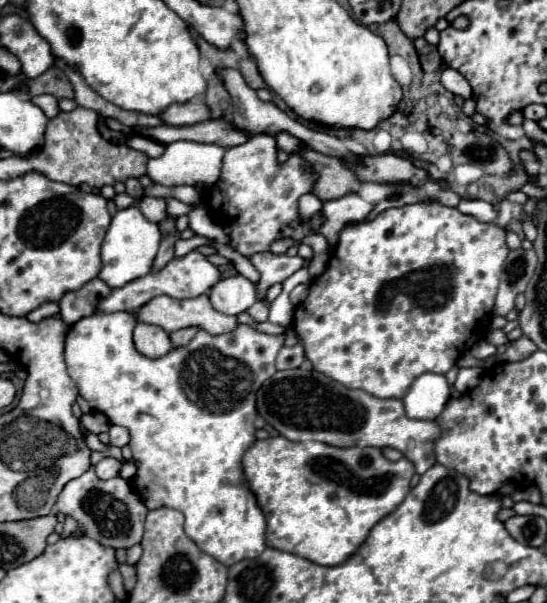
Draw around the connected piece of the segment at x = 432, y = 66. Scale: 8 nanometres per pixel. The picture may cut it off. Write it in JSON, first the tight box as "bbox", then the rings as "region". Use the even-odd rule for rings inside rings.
{"bbox":[414,38,442,72],"region":[[[416,38],[414,44],[416,44],[418,56],[420,56],[420,64],[422,64],[424,72],[438,72],[440,64],[442,64],[442,58],[440,58],[436,46],[428,44],[424,38]]]}

